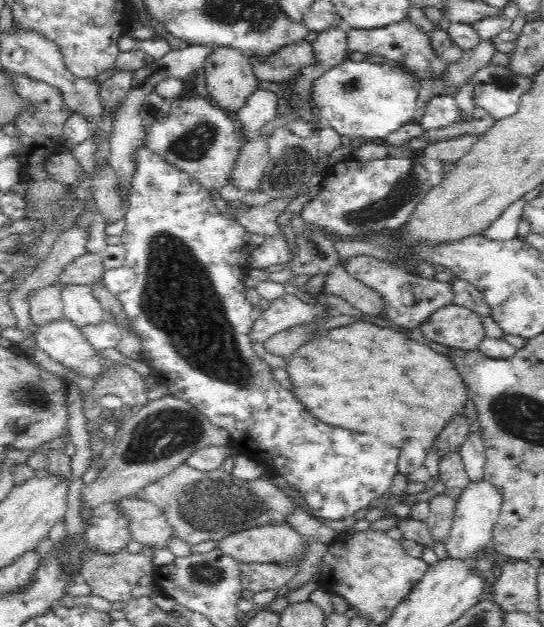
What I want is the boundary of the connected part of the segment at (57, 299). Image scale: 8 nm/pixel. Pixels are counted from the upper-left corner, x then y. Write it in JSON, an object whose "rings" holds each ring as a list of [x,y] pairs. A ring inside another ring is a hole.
{"rings":[[[54,283],[32,291],[27,300],[30,305],[31,319],[36,326],[45,325],[50,321],[66,319],[63,314],[63,302],[61,301],[61,289]]]}

